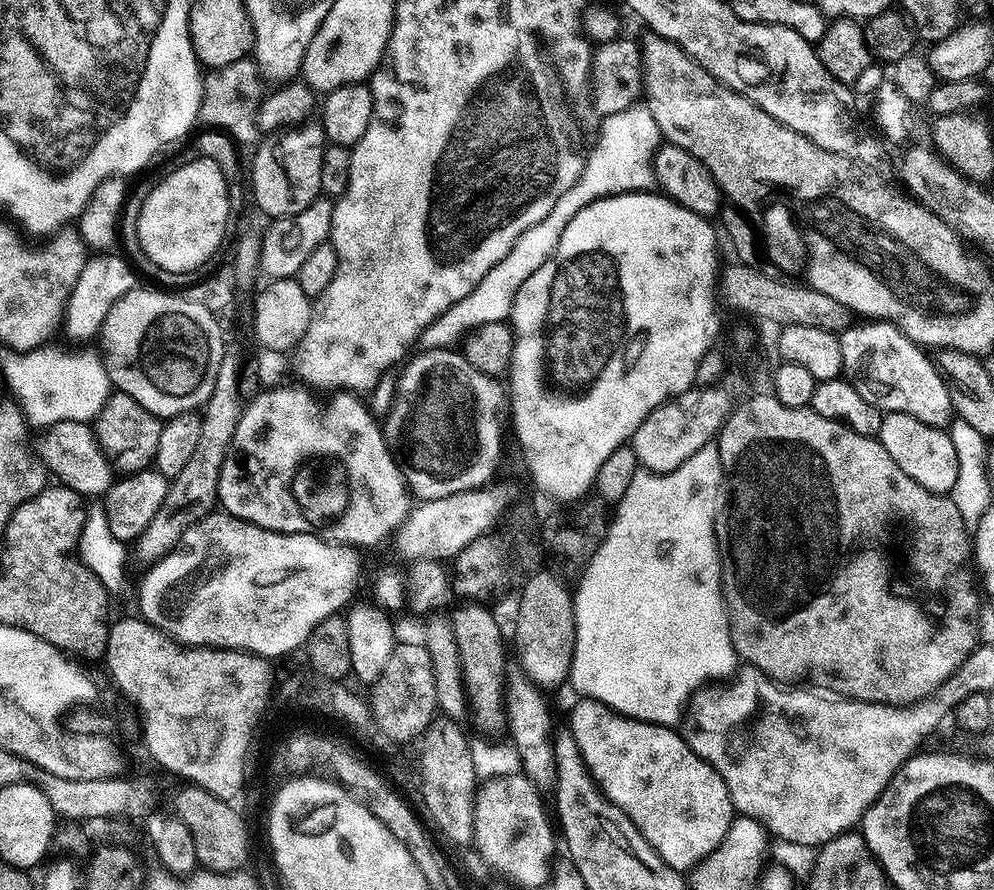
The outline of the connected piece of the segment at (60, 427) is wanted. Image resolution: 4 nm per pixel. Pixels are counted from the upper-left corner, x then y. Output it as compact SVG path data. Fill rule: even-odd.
M62 421L49 427L43 433L40 441L35 441L34 451L41 464L48 469L53 477L56 476L61 485L74 490L80 496L103 497L114 483L114 469L108 455L100 449L96 441L95 431L82 421Z

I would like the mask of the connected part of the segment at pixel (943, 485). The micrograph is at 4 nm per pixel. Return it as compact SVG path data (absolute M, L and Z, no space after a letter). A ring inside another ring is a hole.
M886 412L880 417L880 444L886 446L886 454L898 462L898 467L918 486L926 486L939 496L949 495L958 479L958 455L954 450L949 433L944 428L935 428L926 422L918 422L918 418L910 418L910 414Z

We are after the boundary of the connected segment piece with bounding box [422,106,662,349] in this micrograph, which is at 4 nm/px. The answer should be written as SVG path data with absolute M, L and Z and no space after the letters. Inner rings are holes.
M633 106L613 116L603 117L602 123L604 125L600 128L596 149L587 153L578 182L574 182L574 186L566 190L566 194L562 194L558 202L554 202L554 210L550 210L550 214L546 214L542 222L530 226L530 230L523 234L518 234L518 238L512 243L510 254L506 254L506 258L502 258L502 262L498 262L498 266L494 266L490 274L486 274L486 278L482 278L482 282L478 282L478 286L474 286L474 290L466 294L466 298L450 306L450 310L443 312L425 329L422 335L425 349L451 349L455 345L452 343L456 339L457 343L466 330L486 326L490 322L507 321L512 314L512 300L518 294L522 282L526 282L526 278L530 278L530 274L534 274L538 266L556 255L558 238L562 238L562 230L566 230L570 218L574 218L578 210L603 196L621 196L624 192L642 192L653 187L652 158L662 143L662 137L647 106Z

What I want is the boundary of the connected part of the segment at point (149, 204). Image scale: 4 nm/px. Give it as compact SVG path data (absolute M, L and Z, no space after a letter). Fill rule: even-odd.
M205 156L191 159L178 165L165 180L149 187L142 214L138 214L138 242L142 242L146 258L150 258L154 266L162 266L162 270L166 270L173 277L183 272L195 274L203 264L211 262L212 255L224 244L224 235L228 232L228 216L233 215L228 183L216 159L211 160Z

